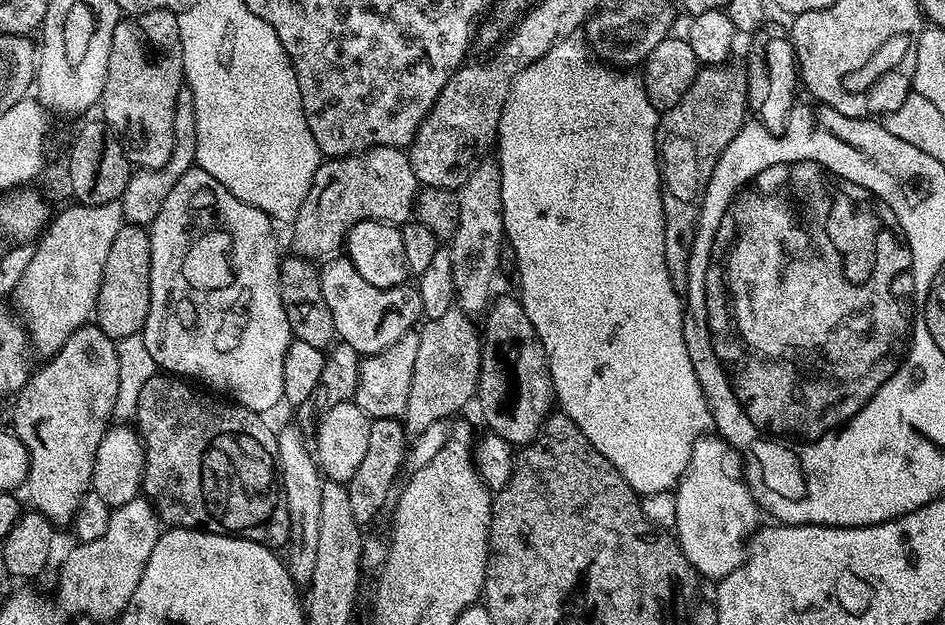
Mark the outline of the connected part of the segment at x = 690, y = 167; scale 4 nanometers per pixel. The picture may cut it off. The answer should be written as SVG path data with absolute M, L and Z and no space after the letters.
M732 63L701 67L693 84L682 96L682 100L661 115L660 129L656 131L660 197L664 211L664 253L666 266L670 270L670 282L674 290L681 294L688 291L688 267L692 257L692 247L698 234L700 211L704 205L706 190L710 186L710 178L714 174L714 166L718 166L718 158L722 158L722 150L726 150L726 146L734 142L734 134L738 134L738 130L742 130L746 122L747 116L744 115L748 112L748 72L742 65Z

